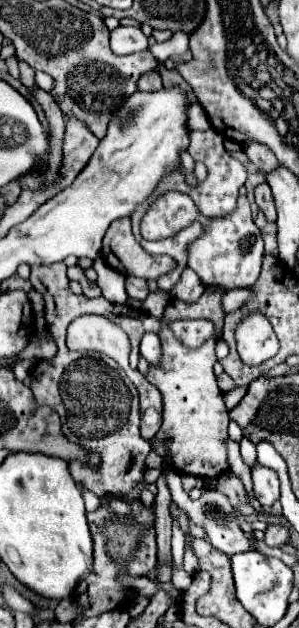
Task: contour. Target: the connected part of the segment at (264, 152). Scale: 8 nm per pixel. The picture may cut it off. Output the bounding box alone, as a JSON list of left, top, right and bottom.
[243,141,279,173]

